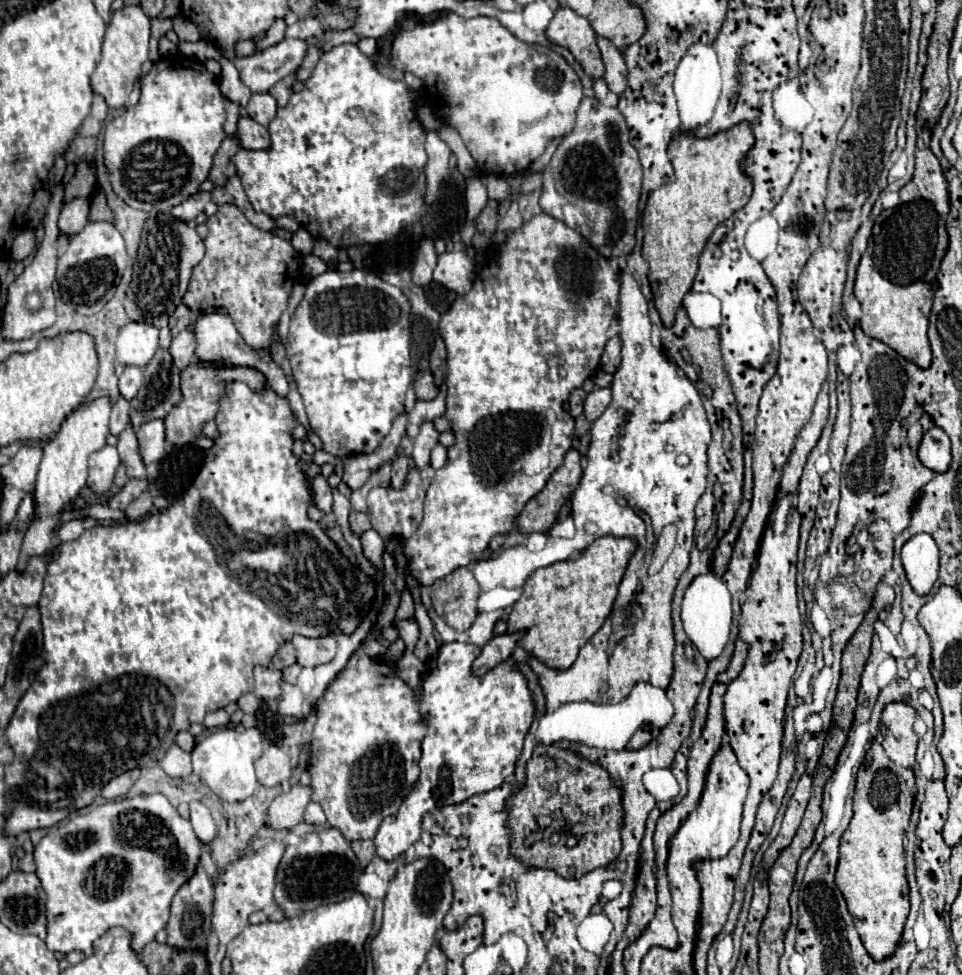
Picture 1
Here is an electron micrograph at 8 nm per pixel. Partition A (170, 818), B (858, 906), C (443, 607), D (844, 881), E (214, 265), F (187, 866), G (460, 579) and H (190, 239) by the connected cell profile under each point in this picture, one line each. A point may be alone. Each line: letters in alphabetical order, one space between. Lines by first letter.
A F
B D
C G
E
H

